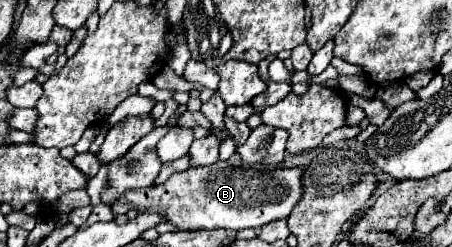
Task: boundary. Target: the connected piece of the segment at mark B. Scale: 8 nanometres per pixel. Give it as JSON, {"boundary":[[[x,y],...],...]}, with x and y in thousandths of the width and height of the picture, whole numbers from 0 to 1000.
{"boundary":[[[478,656],[469,672],[416,680],[412,696],[381,704],[367,745],[332,753],[319,769],[288,769],[270,785],[252,826],[252,866],[279,866],[283,850],[305,858],[358,858],[372,874],[372,899],[398,915],[403,931],[469,931],[469,923],[509,923],[509,931],[540,931],[540,923],[575,923],[593,899],[637,883],[646,842],[664,818],[668,777],[668,704],[673,680],[615,680],[615,688],[566,688],[553,672],[513,672],[504,656]]]}

